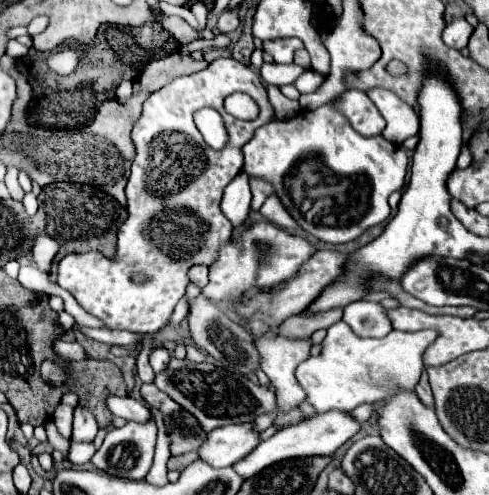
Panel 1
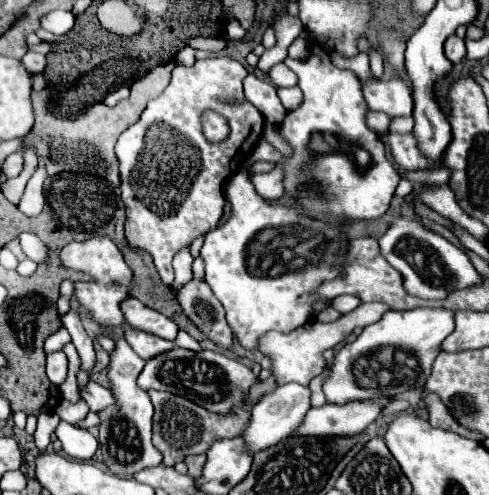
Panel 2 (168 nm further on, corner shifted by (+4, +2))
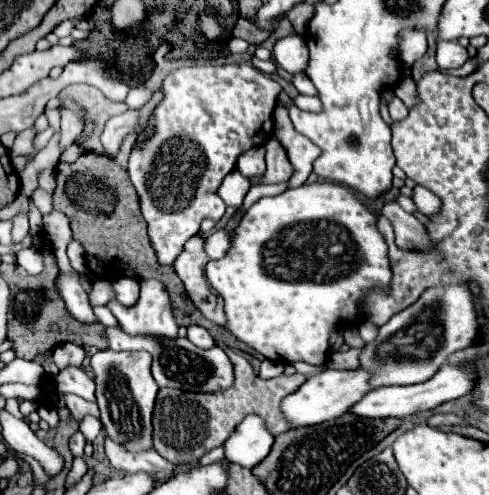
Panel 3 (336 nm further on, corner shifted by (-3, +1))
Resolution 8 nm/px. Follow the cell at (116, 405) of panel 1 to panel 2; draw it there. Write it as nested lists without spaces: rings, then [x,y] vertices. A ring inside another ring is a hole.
[[[89,381],[85,387],[81,387],[81,397],[85,399],[85,403],[89,405],[91,411],[101,411],[115,403],[111,391],[95,381]]]

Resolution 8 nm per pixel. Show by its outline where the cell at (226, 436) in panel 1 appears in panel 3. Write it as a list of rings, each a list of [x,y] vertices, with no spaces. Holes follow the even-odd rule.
[[[326,368],[324,372],[308,378],[296,392],[288,394],[282,402],[280,402],[280,410],[286,418],[286,422],[290,422],[290,428],[304,428],[304,426],[314,426],[320,422],[328,422],[332,418],[342,416],[350,406],[354,406],[364,392],[370,392],[372,386],[368,384],[370,374],[362,368],[358,370],[330,370]]]

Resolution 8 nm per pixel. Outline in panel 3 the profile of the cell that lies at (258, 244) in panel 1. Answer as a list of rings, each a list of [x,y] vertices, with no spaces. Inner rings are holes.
[[[314,182],[314,184],[302,184],[300,188],[286,190],[286,192],[278,194],[278,196],[264,196],[258,202],[254,202],[248,208],[248,212],[244,214],[238,228],[232,232],[230,248],[228,248],[226,256],[220,258],[220,260],[208,262],[206,276],[208,276],[210,284],[224,298],[224,310],[226,310],[226,320],[228,320],[226,326],[238,340],[242,340],[252,350],[256,350],[258,354],[262,354],[264,358],[274,360],[274,362],[302,360],[302,362],[312,364],[312,362],[324,362],[326,360],[326,356],[328,356],[328,334],[330,334],[332,326],[352,324],[352,318],[356,318],[356,314],[362,312],[362,308],[364,308],[364,290],[370,288],[370,286],[388,286],[388,282],[390,282],[390,264],[388,264],[388,256],[386,256],[386,242],[380,236],[380,232],[376,230],[376,216],[372,212],[368,212],[346,186],[330,184],[330,182]]]

